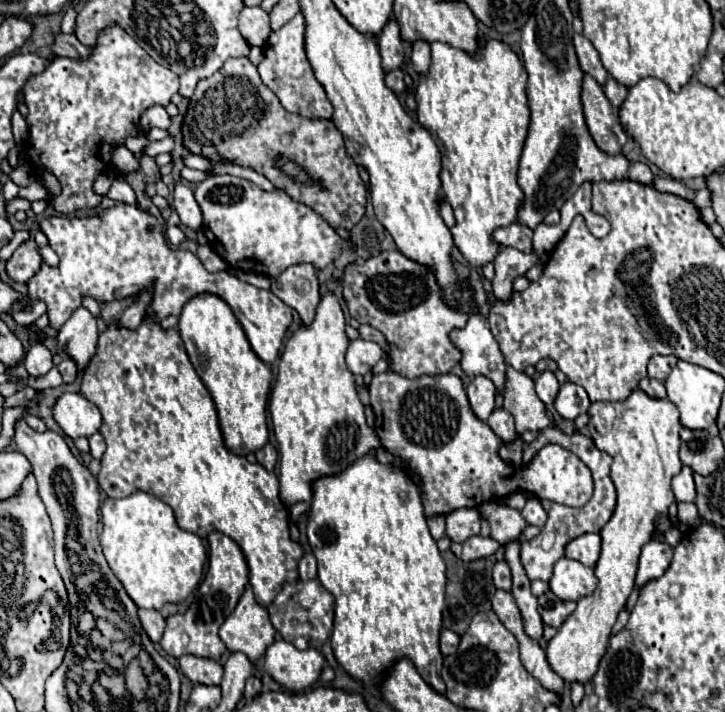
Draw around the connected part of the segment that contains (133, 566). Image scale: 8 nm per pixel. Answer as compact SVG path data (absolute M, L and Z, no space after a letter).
M135 490L127 498L107 498L101 506L101 546L109 568L139 608L159 610L165 602L185 600L201 582L207 560L201 538L179 528L175 512L153 494Z

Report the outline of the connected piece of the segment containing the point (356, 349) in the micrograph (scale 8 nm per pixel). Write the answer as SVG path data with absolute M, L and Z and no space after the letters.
M357 338L357 340L349 342L345 360L347 360L347 368L353 374L367 374L383 356L385 356L385 352L375 342Z

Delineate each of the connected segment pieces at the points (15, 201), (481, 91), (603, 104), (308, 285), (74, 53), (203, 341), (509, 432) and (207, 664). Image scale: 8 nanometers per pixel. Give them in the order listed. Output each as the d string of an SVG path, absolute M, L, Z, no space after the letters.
M15 196L15 198L11 198L11 200L5 202L7 214L15 214L15 212L19 212L19 210L25 210L25 212L27 212L29 208L31 208L31 202L25 200L25 198L19 198L19 196Z
M489 40L487 46L479 46L475 56L471 54L465 54L463 50L457 50L449 44L443 44L443 42L433 42L431 44L431 68L429 68L429 74L423 74L419 76L419 86L417 86L417 92L415 92L415 102L417 102L417 122L431 134L431 138L435 140L435 144L439 146L439 152L441 152L441 182L443 182L443 196L445 200L453 206L453 214L455 214L455 226L451 228L451 234L453 234L453 240L455 240L455 246L459 248L459 252L465 256L465 260L471 264L471 266L479 266L483 268L485 264L493 262L495 256L499 254L499 248L501 244L493 242L493 232L497 228L503 228L503 226L509 226L517 220L517 212L523 204L523 192L521 188L517 186L517 166L519 166L519 158L521 158L521 152L523 152L523 144L525 144L525 138L527 138L527 130L529 130L529 106L527 106L527 94L525 94L525 82L527 82L527 72L519 60L519 56L503 42L497 42L497 40Z
M585 74L583 78L581 102L585 112L585 124L595 144L607 154L621 154L621 148L627 142L627 134L617 122L617 114L607 100L603 88L589 74Z
M291 266L281 276L271 278L271 282L273 294L279 296L287 306L295 308L301 316L303 326L309 326L315 318L315 310L319 304L319 282L313 266Z
M57 34L51 50L55 52L55 56L63 56L71 60L85 60L91 56L89 46L81 44L73 34Z
M197 294L183 306L177 328L191 364L215 400L227 448L239 456L247 456L265 446L269 436L265 412L273 374L253 352L231 306L215 294Z
M503 408L501 410L493 410L493 414L489 416L489 426L491 426L491 430L495 432L495 436L503 444L513 442L517 438L515 424L513 424L513 416L509 412L505 412Z
M181 656L179 658L183 674L195 684L219 684L223 678L223 666L209 658L197 656Z

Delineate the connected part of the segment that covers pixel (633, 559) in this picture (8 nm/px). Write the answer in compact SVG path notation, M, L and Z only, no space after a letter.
M635 390L625 402L615 402L611 406L615 410L613 422L603 420L603 402L593 402L589 408L591 438L599 450L613 456L611 480L617 488L617 508L613 518L601 530L603 548L595 566L599 584L591 596L577 602L577 610L547 644L547 662L551 670L569 684L585 684L597 672L599 660L607 652L617 614L635 586L641 546L653 540L655 516L665 514L669 504L675 502L669 482L683 466L679 460L679 432L683 426L679 422L679 410L671 400L645 398L641 390Z

